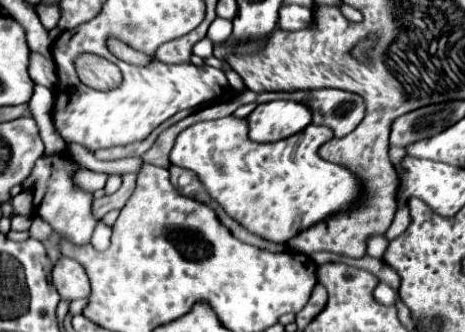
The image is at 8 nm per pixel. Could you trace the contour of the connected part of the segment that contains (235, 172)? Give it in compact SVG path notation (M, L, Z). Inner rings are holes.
M229 115L215 121L201 121L181 131L171 151L171 163L193 171L225 213L241 223L249 233L273 243L287 243L301 231L307 231L337 213L345 213L365 199L365 181L359 173L351 171L347 165L331 163L317 155L319 145L329 139L333 139L333 131L329 127L311 123L287 139L275 143L255 143L247 137L247 121Z

